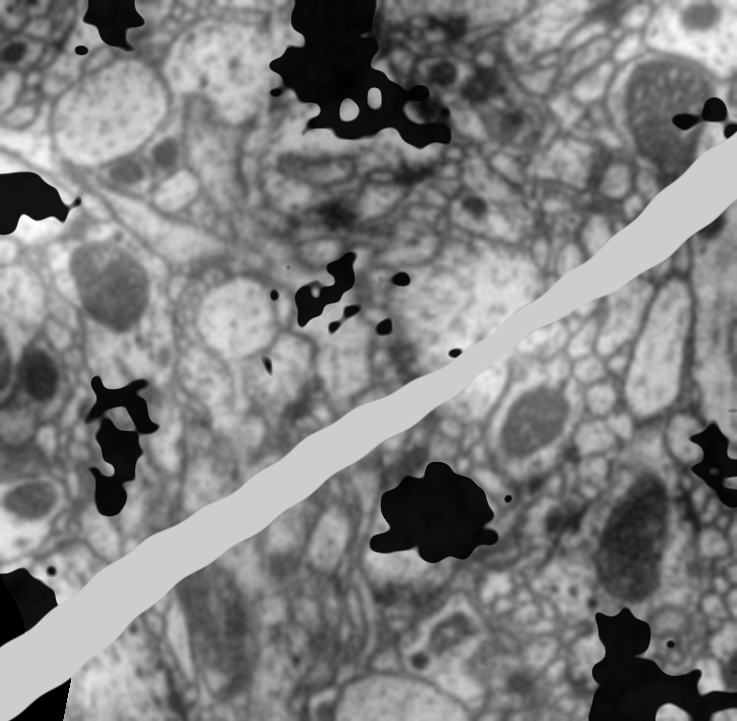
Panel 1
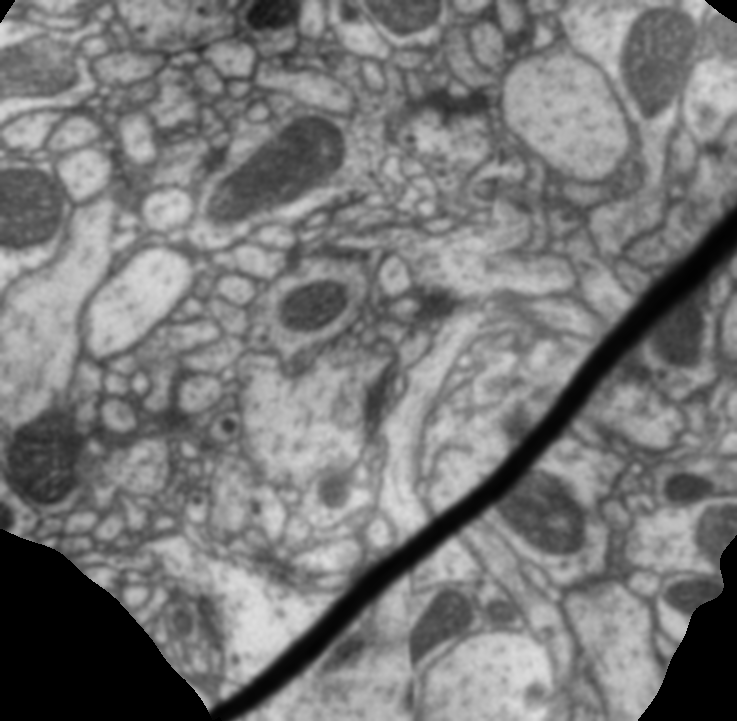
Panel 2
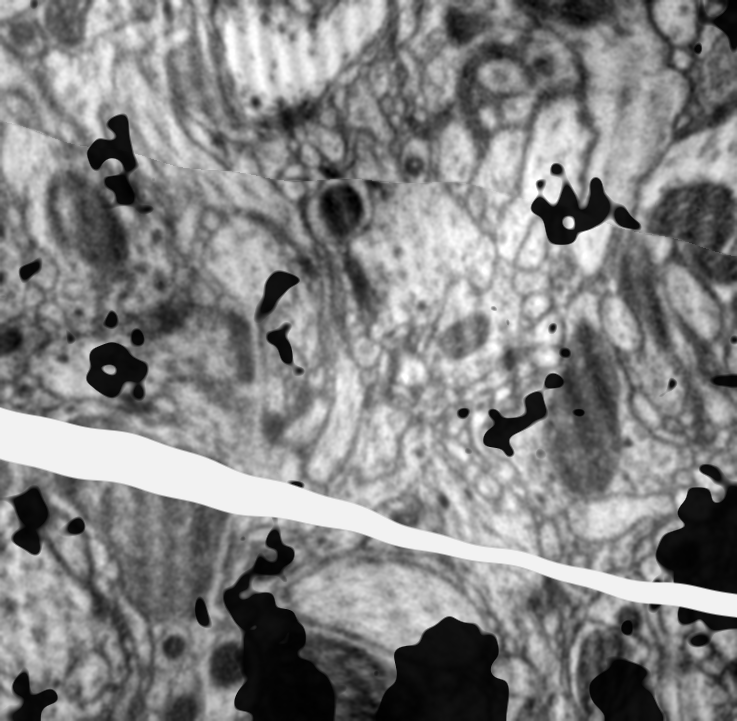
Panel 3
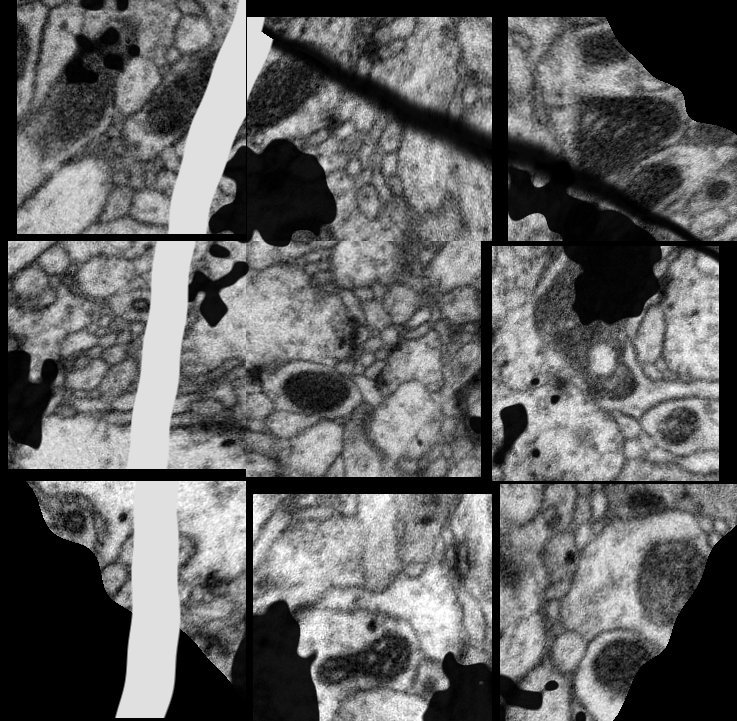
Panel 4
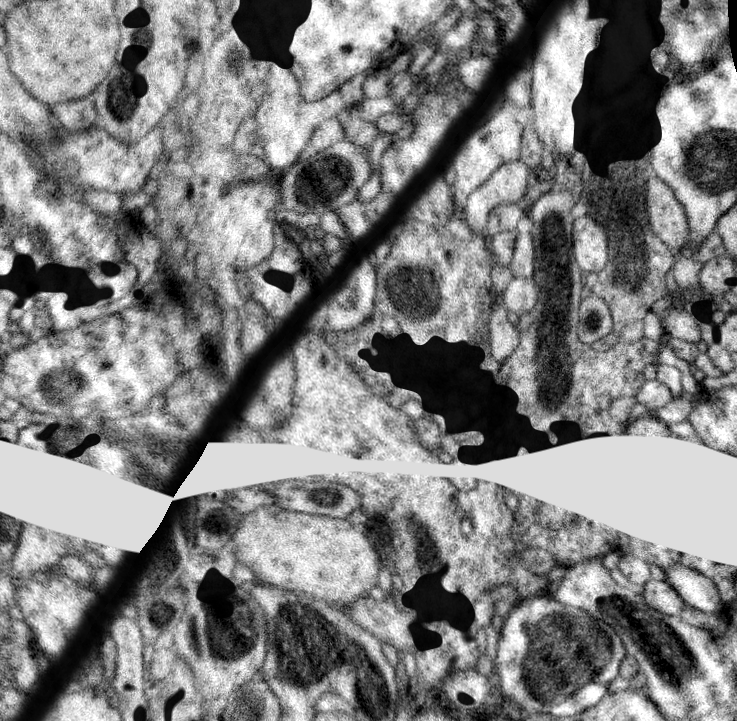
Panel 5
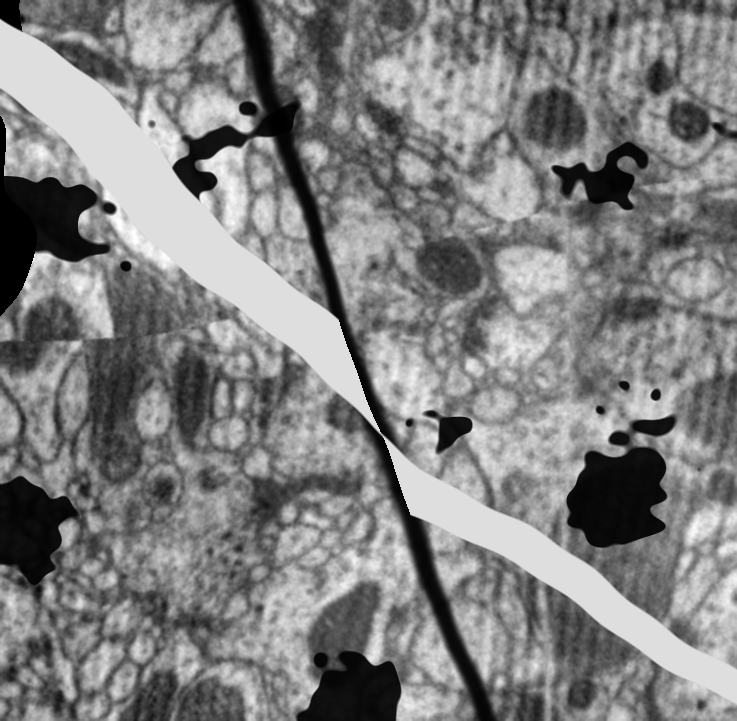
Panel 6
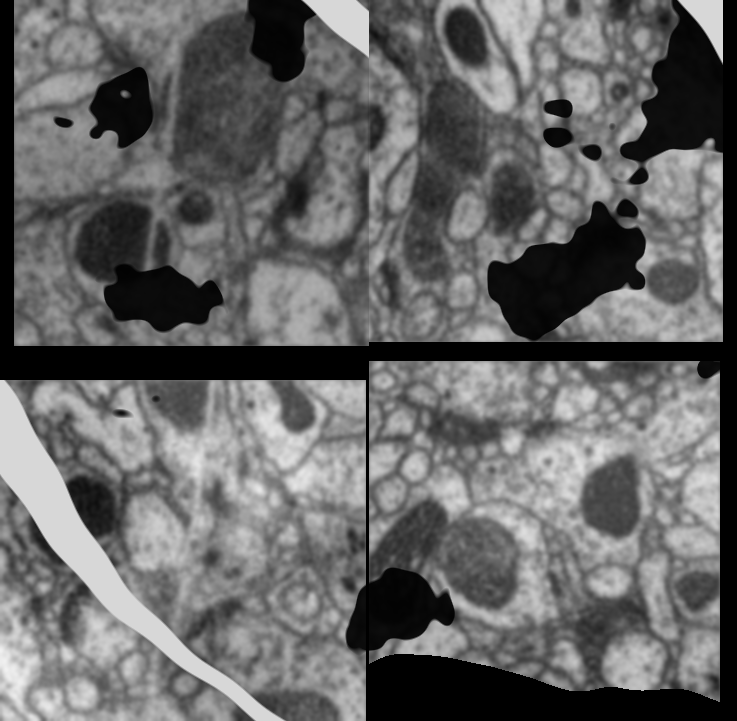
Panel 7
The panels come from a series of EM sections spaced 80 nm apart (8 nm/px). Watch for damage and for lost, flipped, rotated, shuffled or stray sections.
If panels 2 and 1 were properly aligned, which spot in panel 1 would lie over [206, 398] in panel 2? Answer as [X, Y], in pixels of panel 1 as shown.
[568, 258]

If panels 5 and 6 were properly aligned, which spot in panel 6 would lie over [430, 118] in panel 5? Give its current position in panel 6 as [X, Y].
[369, 198]

